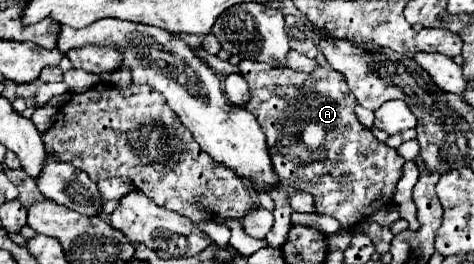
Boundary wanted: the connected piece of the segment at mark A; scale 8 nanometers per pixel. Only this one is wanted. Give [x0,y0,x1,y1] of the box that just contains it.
[238,60,404,248]

